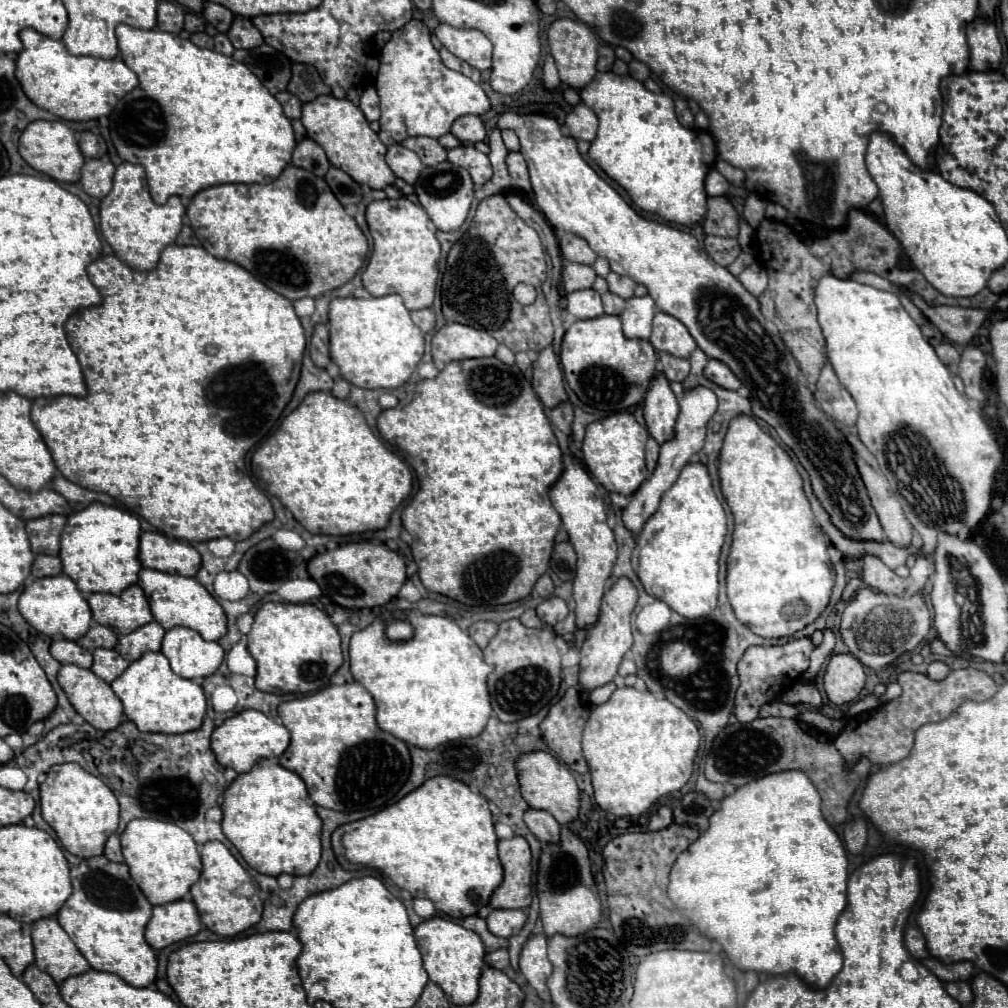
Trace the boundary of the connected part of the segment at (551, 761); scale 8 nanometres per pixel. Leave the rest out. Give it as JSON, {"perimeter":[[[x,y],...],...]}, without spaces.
{"perimeter":[[[531,752],[531,754],[523,754],[517,760],[517,770],[519,770],[519,784],[521,784],[521,796],[523,800],[531,806],[531,808],[541,808],[549,814],[555,816],[555,820],[561,826],[571,824],[573,820],[577,820],[579,816],[579,808],[581,808],[581,800],[579,800],[579,788],[575,782],[575,776],[569,768],[565,768],[565,764],[561,764],[555,756],[551,756],[549,752]]]}

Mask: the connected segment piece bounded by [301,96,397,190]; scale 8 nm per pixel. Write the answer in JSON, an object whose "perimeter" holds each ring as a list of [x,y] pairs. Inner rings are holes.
{"perimeter":[[[319,96],[309,104],[303,104],[303,118],[301,118],[307,136],[325,148],[329,162],[341,168],[359,184],[367,184],[369,188],[383,190],[385,186],[395,184],[397,176],[385,162],[387,146],[379,140],[377,132],[371,130],[369,122],[365,120],[363,112],[347,98],[339,100],[335,96]]]}

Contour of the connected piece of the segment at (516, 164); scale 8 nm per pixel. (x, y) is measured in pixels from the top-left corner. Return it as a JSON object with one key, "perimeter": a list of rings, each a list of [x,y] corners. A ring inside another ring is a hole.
{"perimeter":[[[509,152],[509,156],[507,156],[505,162],[507,162],[507,168],[509,168],[509,174],[511,174],[513,184],[519,190],[529,192],[531,190],[531,184],[529,184],[529,172],[527,172],[527,162],[525,162],[523,154],[521,152]]]}

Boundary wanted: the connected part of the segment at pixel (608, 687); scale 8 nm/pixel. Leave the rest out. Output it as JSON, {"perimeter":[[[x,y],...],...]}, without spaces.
{"perimeter":[[[609,682],[609,684],[605,684],[605,686],[599,686],[599,688],[591,690],[589,700],[591,700],[591,704],[599,706],[599,704],[605,704],[605,702],[611,698],[611,694],[613,694],[613,692],[615,692],[615,684],[613,684],[613,682]]]}

